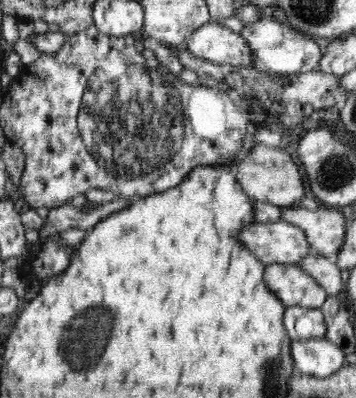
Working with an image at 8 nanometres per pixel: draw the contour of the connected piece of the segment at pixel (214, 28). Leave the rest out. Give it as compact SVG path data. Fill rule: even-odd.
M216 22L201 25L185 40L187 50L199 60L214 64L253 65L250 49L241 34Z

